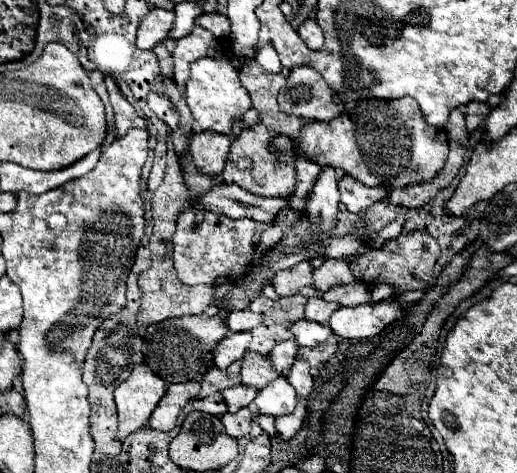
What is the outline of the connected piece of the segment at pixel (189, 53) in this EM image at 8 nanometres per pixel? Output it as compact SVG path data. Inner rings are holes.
M194 27L190 35L176 41L172 59L174 59L174 83L180 89L184 89L184 85L190 77L190 63L200 57L206 57L206 51L212 41L214 41L212 33L208 33L202 27Z

